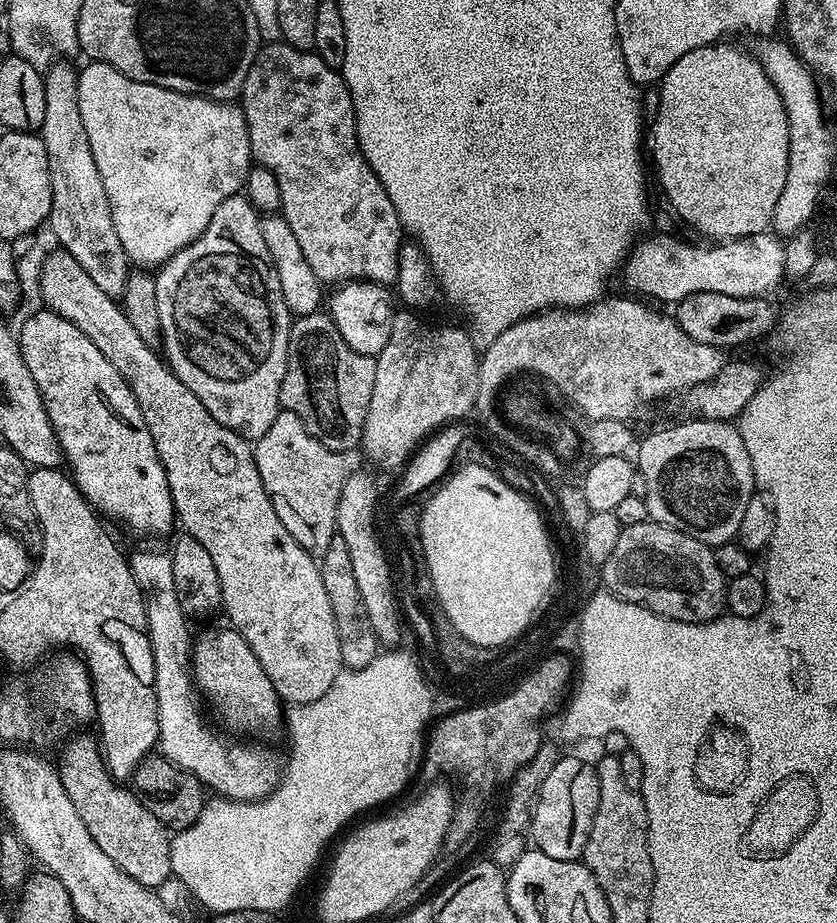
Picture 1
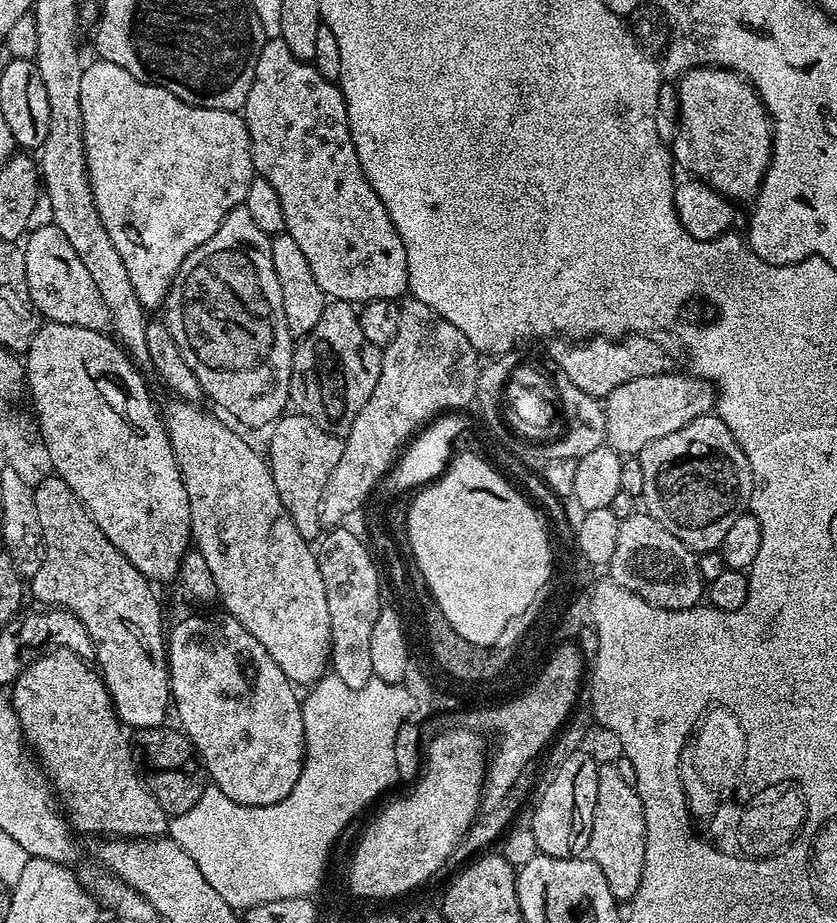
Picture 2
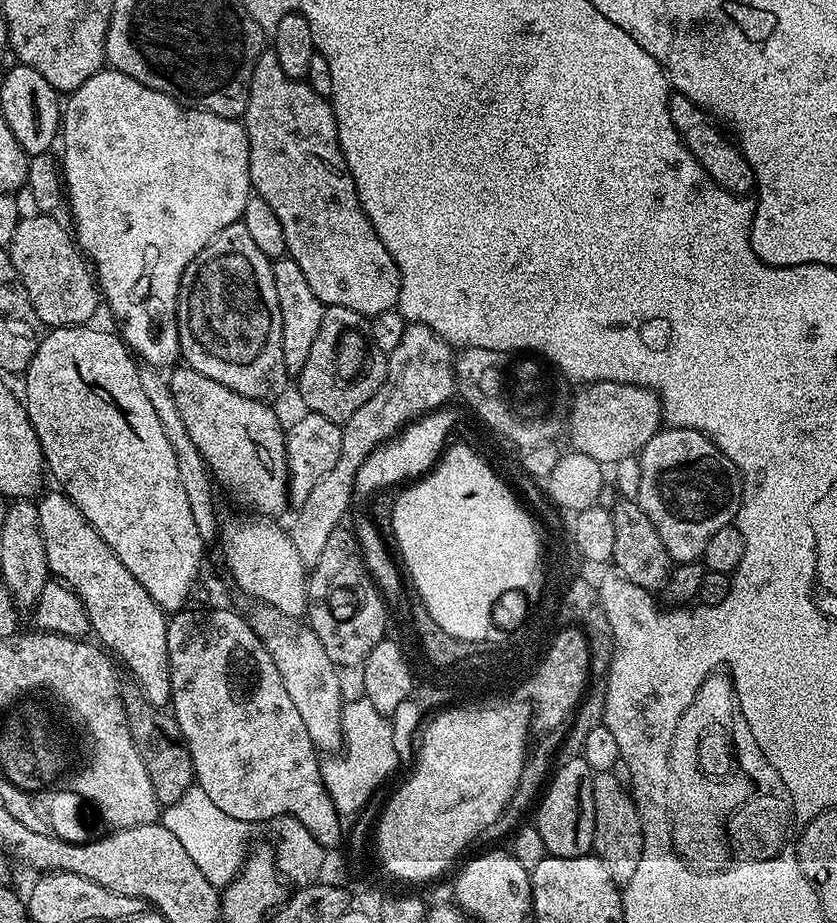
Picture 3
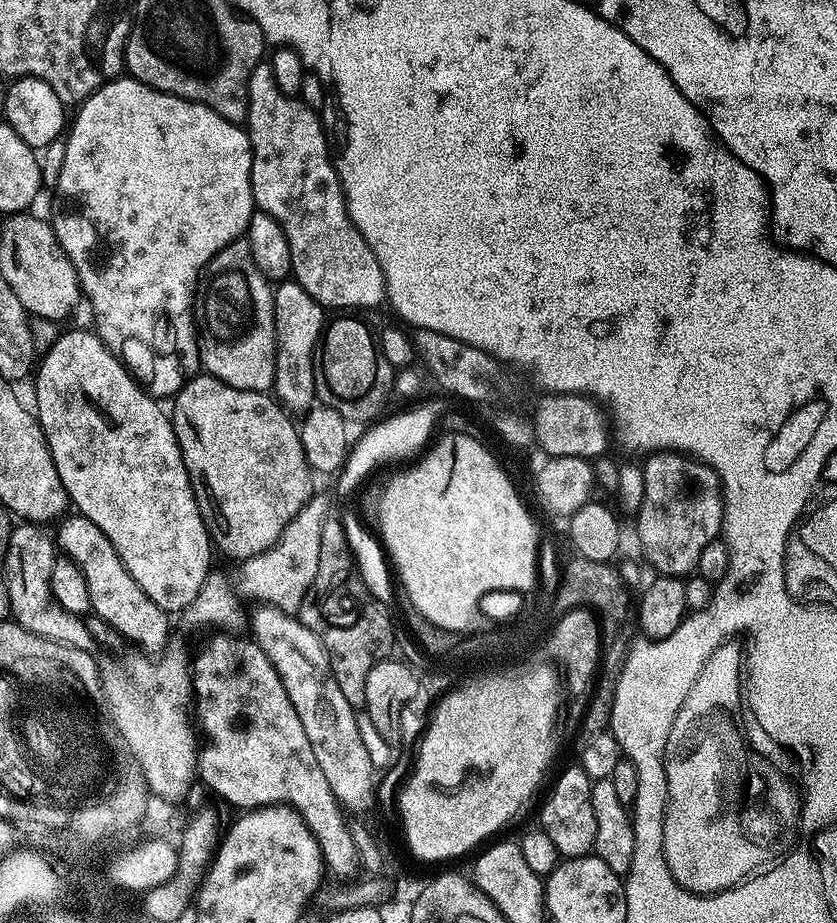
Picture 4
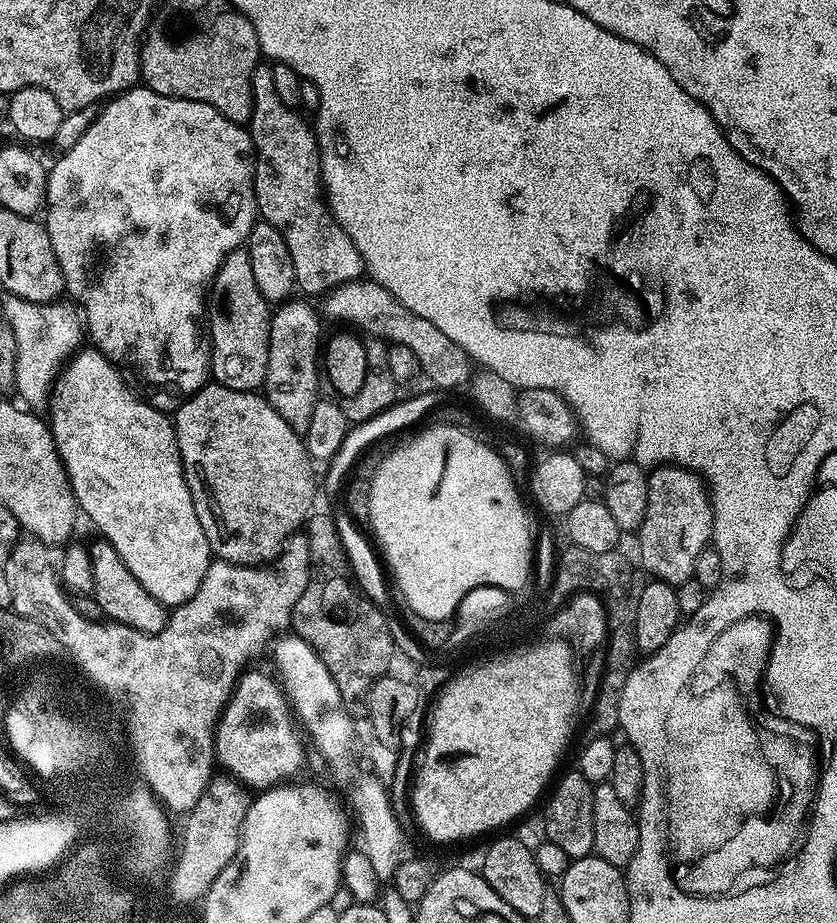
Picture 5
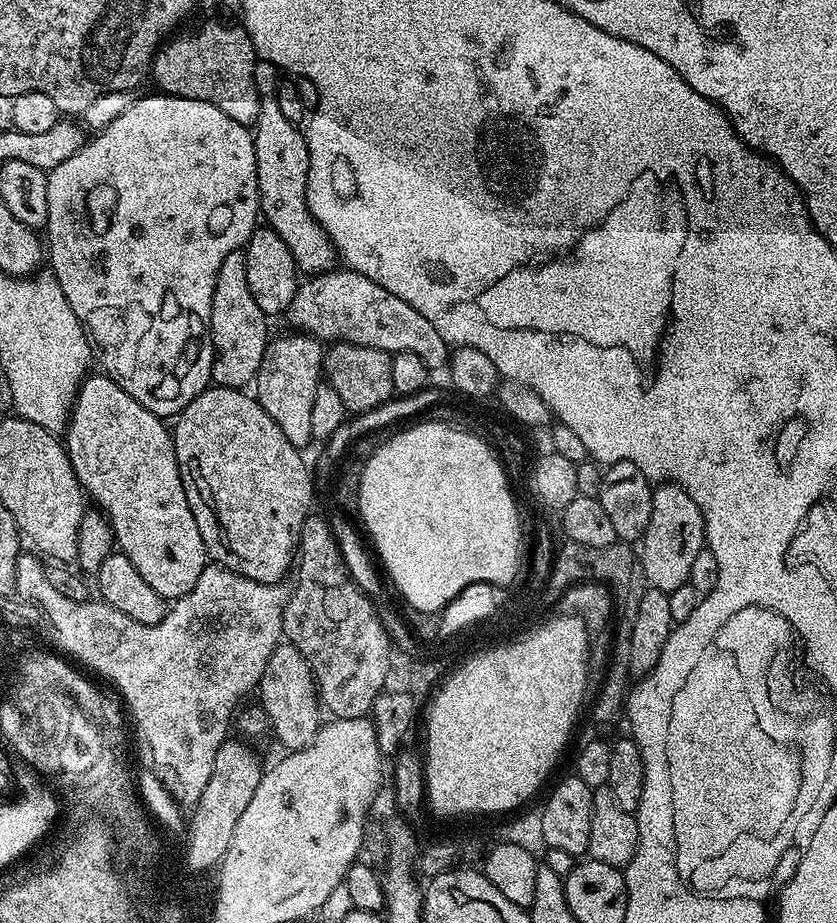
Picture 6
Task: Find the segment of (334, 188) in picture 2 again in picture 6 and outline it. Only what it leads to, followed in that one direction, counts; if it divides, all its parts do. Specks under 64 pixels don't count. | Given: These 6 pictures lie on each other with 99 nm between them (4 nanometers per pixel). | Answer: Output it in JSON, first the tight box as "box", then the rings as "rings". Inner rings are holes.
{"box":[254,59,337,274],"rings":[[[257,59],[254,66],[254,82],[260,92],[260,113],[254,125],[254,150],[256,151],[256,177],[258,178],[258,190],[260,191],[260,211],[267,227],[272,228],[290,246],[290,254],[294,254],[294,262],[297,269],[304,274],[319,274],[329,271],[332,263],[337,263],[336,249],[332,246],[332,240],[324,233],[319,223],[310,214],[306,202],[306,182],[308,181],[308,144],[304,141],[304,132],[297,125],[283,117],[282,109],[278,107],[274,89],[277,87],[277,65],[268,60]]]}

